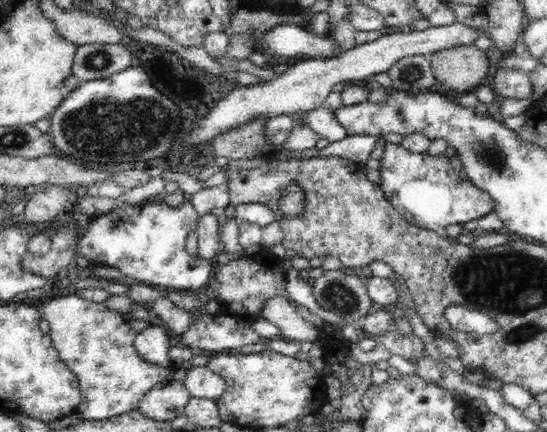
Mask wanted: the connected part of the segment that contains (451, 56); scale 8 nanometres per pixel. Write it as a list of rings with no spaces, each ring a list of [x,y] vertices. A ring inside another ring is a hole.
[[[474,44],[435,52],[431,66],[440,89],[470,93],[489,82],[494,70],[492,61],[492,53],[484,52]]]

